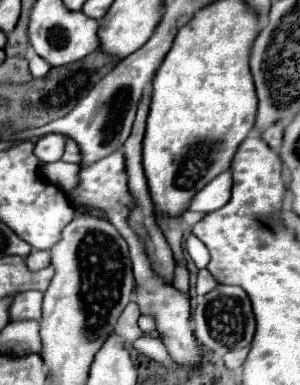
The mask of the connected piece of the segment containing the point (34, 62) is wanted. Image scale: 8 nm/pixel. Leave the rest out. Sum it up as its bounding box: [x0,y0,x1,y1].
[29,57,49,77]

